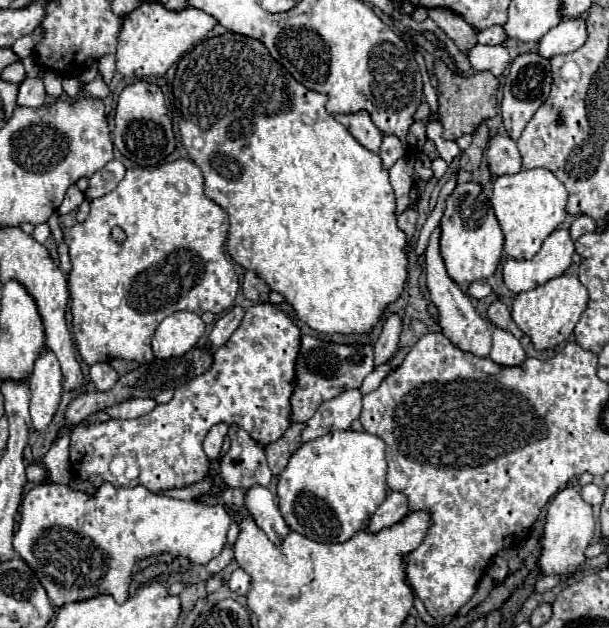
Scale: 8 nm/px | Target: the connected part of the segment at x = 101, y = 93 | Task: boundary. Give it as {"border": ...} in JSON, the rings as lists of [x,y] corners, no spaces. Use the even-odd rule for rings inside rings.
{"border":[[[98,74],[90,84],[86,84],[86,86],[82,86],[82,90],[86,90],[86,92],[90,92],[94,98],[106,98],[108,94],[110,94],[110,90],[108,90],[108,86],[106,86],[106,82],[102,80],[102,74]]]}

